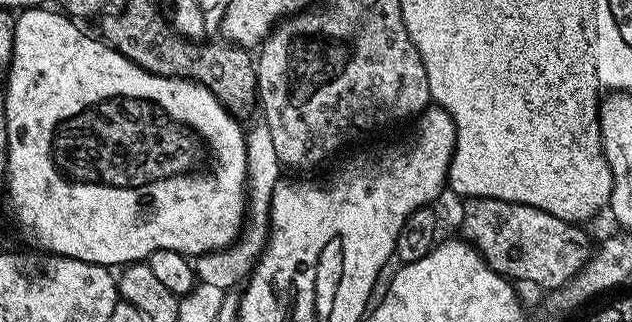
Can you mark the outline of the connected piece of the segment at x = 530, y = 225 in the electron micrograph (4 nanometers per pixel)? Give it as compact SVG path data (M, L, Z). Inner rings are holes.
M475 197L464 202L465 214L461 217L460 236L468 241L474 249L478 249L481 258L485 260L497 273L514 282L526 281L529 285L538 285L542 291L561 289L581 269L591 256L589 237L584 233L580 224L564 221L539 207L531 207L523 203L511 203L503 199L487 199Z

